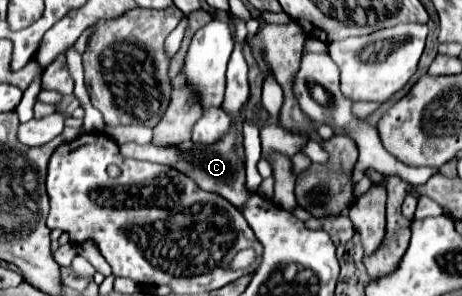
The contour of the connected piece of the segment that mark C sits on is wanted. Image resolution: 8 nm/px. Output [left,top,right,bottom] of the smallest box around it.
[120,129,248,207]

